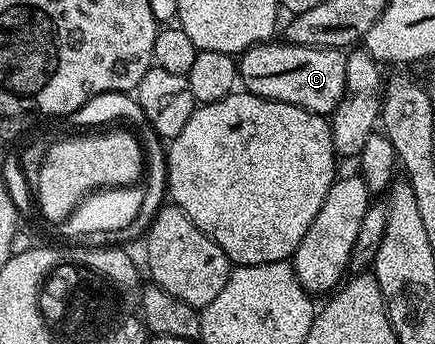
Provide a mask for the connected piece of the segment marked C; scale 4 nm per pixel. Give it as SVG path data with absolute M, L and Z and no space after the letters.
M286 43L275 44L252 45L238 58L242 88L258 97L289 103L293 107L301 107L314 113L324 115L334 113L347 93L345 77L347 59L344 50L318 49Z

